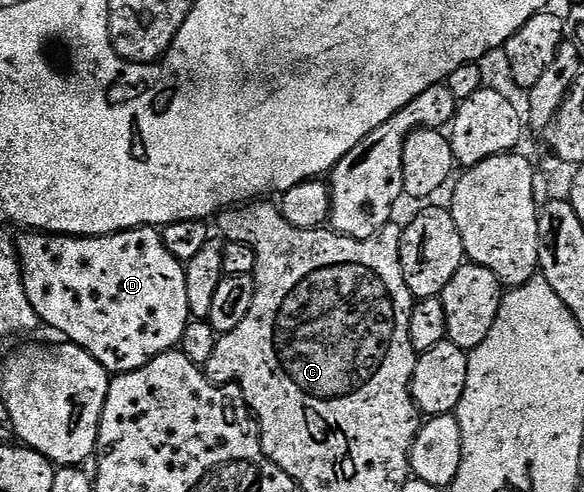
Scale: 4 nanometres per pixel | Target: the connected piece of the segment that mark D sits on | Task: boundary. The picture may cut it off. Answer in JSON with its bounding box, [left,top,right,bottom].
[16,227,192,374]

